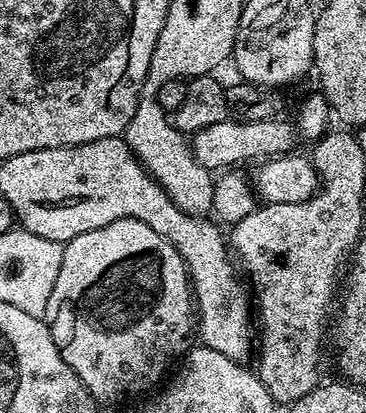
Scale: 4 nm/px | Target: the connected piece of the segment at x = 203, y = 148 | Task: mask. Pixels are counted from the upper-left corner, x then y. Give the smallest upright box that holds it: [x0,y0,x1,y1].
[190,118,296,170]

